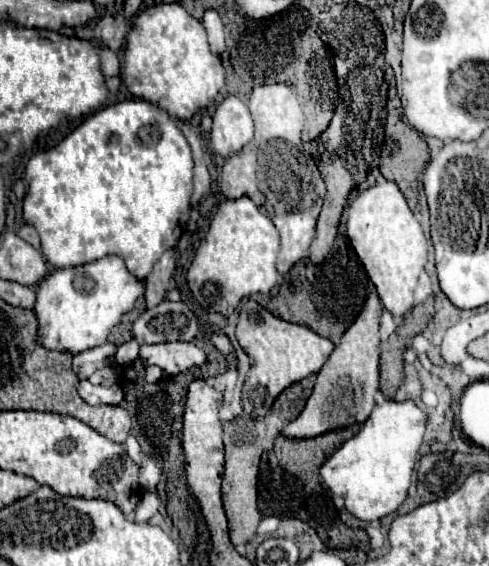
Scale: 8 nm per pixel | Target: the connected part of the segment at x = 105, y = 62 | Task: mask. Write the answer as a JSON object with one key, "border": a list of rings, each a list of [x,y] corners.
{"border":[[[107,47],[101,49],[101,71],[105,77],[113,77],[113,75],[120,75],[121,62],[117,53],[109,51]]]}

